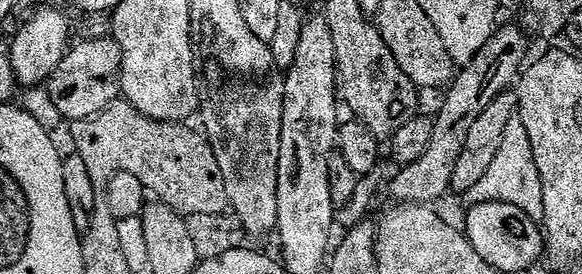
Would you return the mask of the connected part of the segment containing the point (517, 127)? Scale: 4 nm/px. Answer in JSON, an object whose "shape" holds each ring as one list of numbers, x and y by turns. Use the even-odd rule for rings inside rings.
{"shape":[[517,117,508,121,501,138,500,149,492,160,492,165,480,183,464,195,467,204,507,203,516,205,516,209,524,209,528,217,544,220,544,193,540,181,540,169,536,169,536,157,532,157,532,141,528,141,528,129,524,129,524,121]]}

